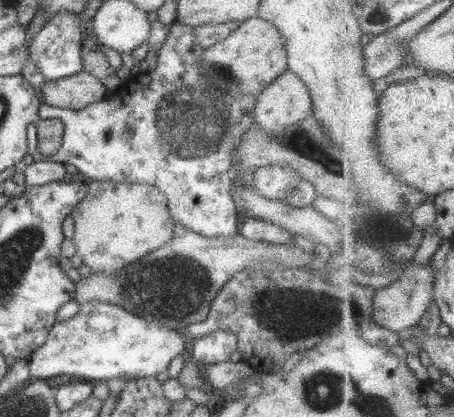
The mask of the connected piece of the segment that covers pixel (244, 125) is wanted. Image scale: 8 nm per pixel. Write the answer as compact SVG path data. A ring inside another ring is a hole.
M173 22L167 26L169 33L163 42L162 48L157 52L158 65L155 70L148 73L141 73L135 71L133 78L128 78L116 91L104 96L100 102L94 102L82 108L80 110L67 110L64 108L53 107L50 105L42 104L38 110L38 116L42 119L57 118L62 121L63 124L63 139L62 144L58 151L50 156L46 156L40 151L34 149L34 126L30 124L26 128L27 132L27 144L29 145L29 154L32 155L34 161L44 160L52 162L70 163L76 166L88 181L114 181L118 183L146 183L154 185L162 191L166 196L168 211L170 211L170 217L174 219L175 224L182 224L188 227L190 230L197 232L204 236L204 238L220 238L220 236L226 236L226 238L232 238L238 234L238 219L241 216L237 207L237 203L234 201L233 194L231 192L234 182L238 177L238 171L240 171L240 162L238 162L238 143L242 141L242 135L248 131L248 127L252 126L254 121L253 112L258 102L257 96L250 94L250 96L230 96L228 92L222 92L222 90L214 89L214 86L210 86L210 82L206 80L206 76L202 76L199 68L202 68L201 55L204 49L196 42L194 38L194 27L186 26L178 22Z

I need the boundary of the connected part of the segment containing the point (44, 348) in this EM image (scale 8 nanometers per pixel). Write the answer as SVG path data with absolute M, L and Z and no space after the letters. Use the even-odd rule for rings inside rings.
M90 301L80 305L78 314L70 320L55 322L50 328L46 342L38 346L28 358L30 362L30 376L32 379L52 378L52 376L70 375L80 376L84 380L104 382L111 378L136 379L156 377L168 368L173 358L186 355L186 341L182 331L170 329L158 323L148 321L126 309L112 303Z

